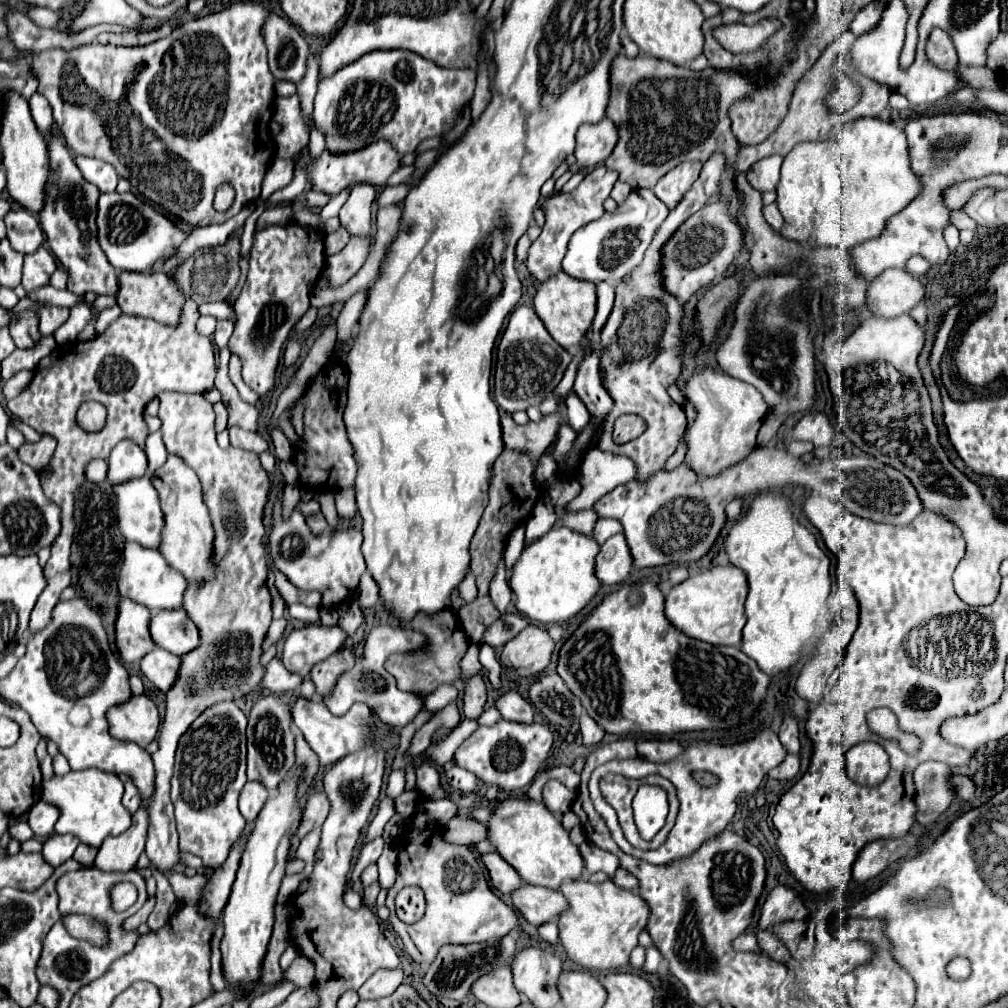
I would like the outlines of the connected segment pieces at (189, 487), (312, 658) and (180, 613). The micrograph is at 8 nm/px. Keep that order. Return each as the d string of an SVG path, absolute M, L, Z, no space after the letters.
M169 456L167 462L151 474L151 482L159 492L161 510L163 510L163 530L159 552L167 558L167 562L179 570L187 580L203 580L213 576L211 564L211 540L213 528L207 506L201 500L201 482L193 468L183 464L177 456Z
M305 626L293 630L283 646L283 664L287 670L307 676L311 666L337 652L347 640L347 632L335 626Z
M183 608L159 610L151 618L149 632L157 646L161 646L177 656L183 656L183 654L191 652L191 648L199 646L199 630Z

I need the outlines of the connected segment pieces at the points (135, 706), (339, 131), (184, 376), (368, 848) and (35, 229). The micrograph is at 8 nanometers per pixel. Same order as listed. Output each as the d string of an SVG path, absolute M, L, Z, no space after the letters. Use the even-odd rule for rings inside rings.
M131 696L127 702L109 708L107 712L109 732L117 740L129 740L139 746L147 746L159 730L159 712L155 702L147 696Z
M375 50L343 66L331 78L319 82L315 96L315 128L325 136L327 152L357 152L373 142L387 140L399 154L411 154L425 138L441 136L451 128L455 112L473 98L475 72L471 68L441 68L413 52Z
M185 300L183 304L183 312L179 318L177 326L165 326L157 320L151 318L142 318L130 316L122 313L101 336L89 340L89 342L79 342L73 346L57 346L57 350L49 356L43 358L39 362L39 366L35 368L35 376L29 382L29 386L11 402L7 402L7 410L19 418L23 424L35 428L39 434L49 434L57 440L57 450L49 462L53 474L45 480L41 480L43 484L43 492L45 496L55 502L61 508L61 532L59 536L53 540L51 544L51 558L45 564L43 572L47 578L47 588L43 590L43 594L39 596L33 612L31 612L31 622L29 622L29 632L39 632L43 630L49 622L51 622L51 614L55 604L59 602L59 594L71 586L71 562L69 562L69 546L71 546L71 538L75 532L75 526L71 522L73 518L73 504L75 504L75 492L77 488L83 484L85 474L83 468L87 466L89 460L93 458L107 458L111 448L121 442L123 438L135 440L139 446L145 444L147 438L147 426L143 422L143 410L147 406L147 402L151 402L155 396L159 396L161 392L189 392L189 394L205 394L215 380L215 354L213 354L213 344L211 338L199 336L195 332L195 322L197 322L199 314L197 314L197 304ZM85 400L97 400L101 404L105 404L107 408L107 422L99 432L85 432L75 424L75 412L81 406L81 402Z
M375 838L375 840L371 840L369 844L365 844L365 846L363 846L363 850L361 850L361 854L359 854L357 862L355 862L353 874L351 874L353 882L357 882L357 880L359 880L359 874L361 874L369 864L375 864L375 862L377 862L377 858L381 856L383 844L385 844L385 842L383 842L383 838Z
M11 210L5 216L5 224L7 224L7 240L11 242L11 248L21 252L21 254L33 254L41 242L43 242L43 230L39 228L37 218L23 210Z

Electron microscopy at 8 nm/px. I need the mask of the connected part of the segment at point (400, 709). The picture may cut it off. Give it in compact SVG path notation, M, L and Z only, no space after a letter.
M375 626L367 638L365 638L365 646L363 646L363 654L361 658L357 658L355 666L347 672L343 672L333 690L323 696L323 704L329 708L329 712L336 716L344 715L355 702L363 702L367 704L373 714L385 724L389 724L398 728L402 728L409 724L415 714L421 710L423 702L421 698L417 698L415 694L411 692L401 692L397 686L395 686L395 678L383 668L385 660L397 652L407 652L407 650L413 650L415 646L421 648L425 644L425 638L421 632L415 632L411 628L403 628L403 626Z

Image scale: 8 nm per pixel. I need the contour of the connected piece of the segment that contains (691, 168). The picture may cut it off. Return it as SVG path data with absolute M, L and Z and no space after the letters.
M683 162L675 166L657 182L657 186L653 188L655 196L659 196L659 200L667 204L669 210L673 210L679 204L679 200L689 192L693 182L699 178L701 166L701 162Z

